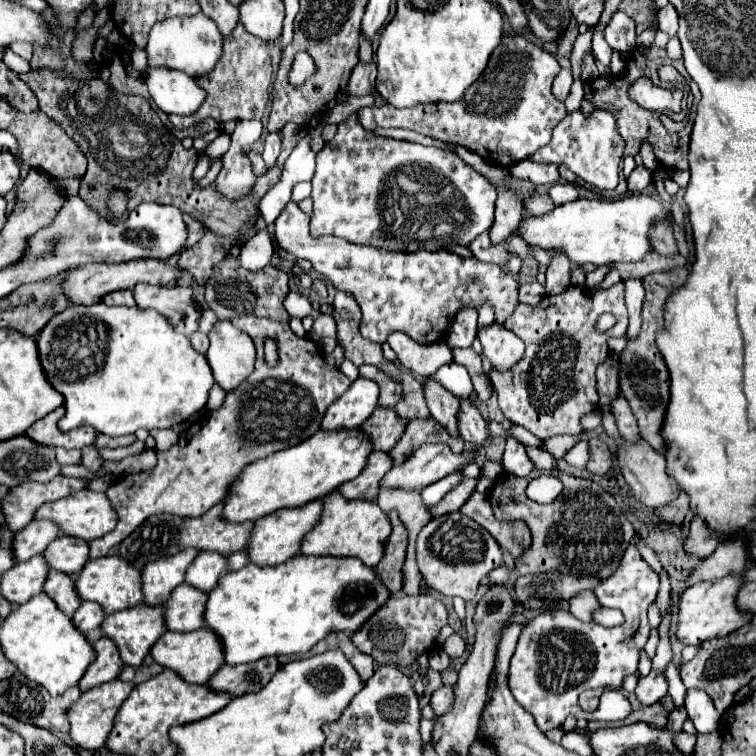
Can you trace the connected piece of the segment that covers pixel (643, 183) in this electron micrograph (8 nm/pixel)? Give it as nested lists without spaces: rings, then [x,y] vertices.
[[[639,166],[631,172],[631,176],[627,178],[627,184],[629,184],[629,192],[641,192],[651,184],[651,172],[645,166]]]

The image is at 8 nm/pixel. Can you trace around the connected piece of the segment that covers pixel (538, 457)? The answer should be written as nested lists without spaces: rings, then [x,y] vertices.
[[[525,446],[525,450],[527,450],[527,456],[529,456],[529,460],[533,462],[533,466],[537,470],[549,472],[549,470],[557,468],[557,462],[549,452],[543,452],[541,448],[535,448],[535,446]]]

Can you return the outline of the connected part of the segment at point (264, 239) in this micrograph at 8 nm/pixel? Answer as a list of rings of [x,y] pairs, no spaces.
[[[259,230],[255,238],[243,244],[239,262],[243,268],[251,272],[261,272],[271,262],[271,254],[273,254],[273,244],[269,240],[269,234],[267,230]]]

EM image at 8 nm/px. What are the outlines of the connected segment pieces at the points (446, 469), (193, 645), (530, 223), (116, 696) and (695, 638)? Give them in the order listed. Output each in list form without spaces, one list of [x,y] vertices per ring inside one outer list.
[[[423,444],[401,466],[391,468],[383,476],[379,486],[401,490],[423,490],[425,486],[453,474],[461,464],[467,464],[469,460],[471,460],[469,452],[453,454],[447,444]]]
[[[199,628],[199,630],[187,632],[187,634],[165,632],[151,646],[151,656],[157,664],[177,672],[189,684],[205,684],[223,664],[223,648],[221,648],[217,636],[211,634],[211,630],[207,630],[207,628]]]
[[[629,194],[617,200],[599,198],[577,198],[563,206],[555,206],[545,216],[523,218],[515,234],[527,240],[531,246],[539,246],[545,252],[565,252],[577,266],[585,262],[607,264],[607,262],[637,262],[651,250],[647,232],[651,222],[657,218],[667,220],[669,212],[659,200],[645,194]]]
[[[111,680],[93,690],[83,692],[81,698],[71,708],[67,708],[67,720],[71,724],[69,736],[75,742],[75,746],[85,748],[85,750],[97,750],[97,748],[105,746],[105,740],[113,728],[113,718],[115,718],[117,710],[121,708],[121,704],[125,702],[125,698],[131,694],[131,690],[133,690],[131,682]]]
[[[727,576],[717,582],[703,582],[687,588],[679,596],[677,604],[677,632],[675,632],[677,640],[685,646],[701,646],[705,640],[723,638],[733,630],[749,624],[751,616],[739,612],[735,606],[735,596],[741,584],[743,584],[741,576]]]

